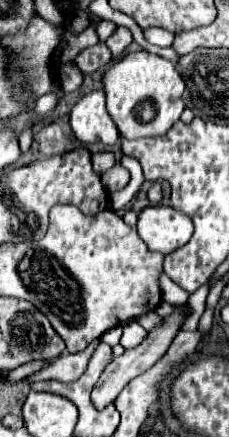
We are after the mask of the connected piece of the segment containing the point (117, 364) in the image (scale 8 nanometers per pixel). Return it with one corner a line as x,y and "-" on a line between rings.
185,305
185,307
177,307
173,313
169,313
167,317
163,317
163,323
161,323
159,327
151,329
151,331
147,333
147,337
145,337
137,347
125,349
125,353
123,353
121,357
113,359
113,361
105,367
105,371
101,373
97,385
93,387
93,393
91,393
91,401
93,401
93,405
95,405
97,411
101,411
101,409
105,409
107,405
111,405
111,403
117,399
117,395
123,391
123,387
125,387
131,379
135,379
137,375
141,375
141,373
145,373
147,369
151,369
151,367
167,353
171,341
173,341
175,335
179,333
179,329
181,329
183,321
187,319
187,315
189,315
187,305

